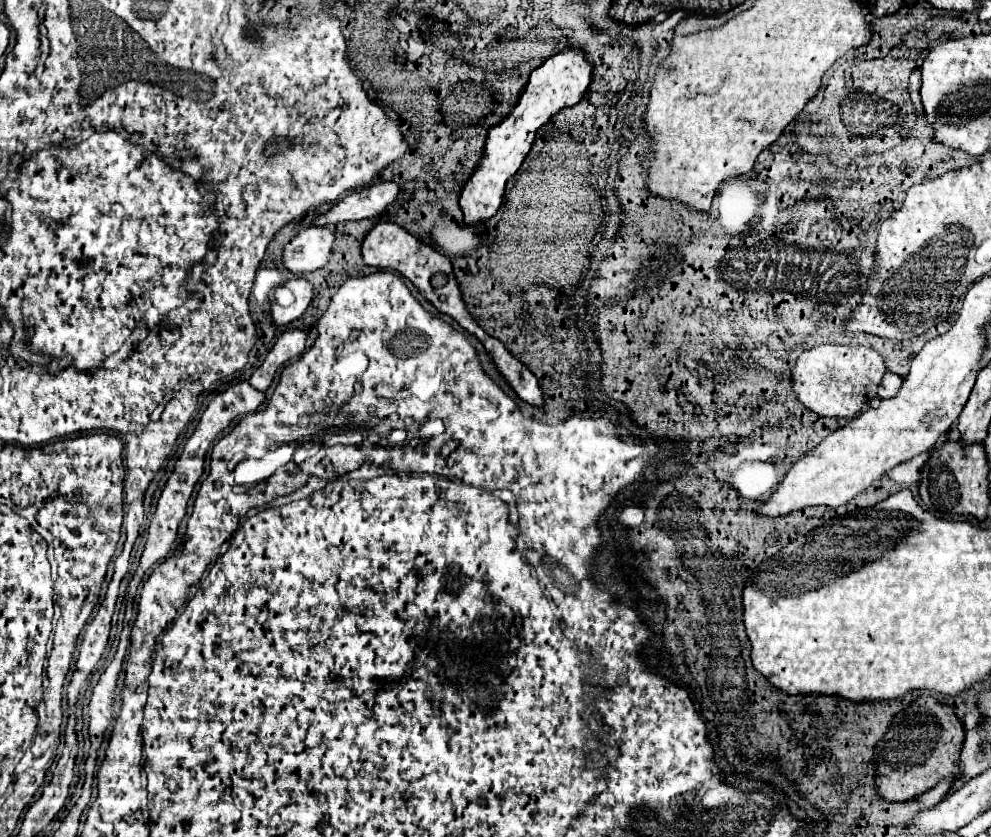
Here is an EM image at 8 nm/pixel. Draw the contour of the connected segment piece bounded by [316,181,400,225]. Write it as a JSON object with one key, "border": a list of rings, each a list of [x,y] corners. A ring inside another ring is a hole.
{"border":[[[378,181],[360,191],[350,191],[328,213],[320,215],[316,219],[316,225],[330,225],[338,221],[360,221],[360,219],[376,217],[394,203],[398,193],[400,193],[400,187],[392,181]]]}

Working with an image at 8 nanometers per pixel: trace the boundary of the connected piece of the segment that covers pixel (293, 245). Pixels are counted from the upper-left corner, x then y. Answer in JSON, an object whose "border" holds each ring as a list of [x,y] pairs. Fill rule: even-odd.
{"border":[[[308,227],[284,247],[282,261],[296,275],[310,273],[330,261],[334,245],[336,235],[328,227]]]}

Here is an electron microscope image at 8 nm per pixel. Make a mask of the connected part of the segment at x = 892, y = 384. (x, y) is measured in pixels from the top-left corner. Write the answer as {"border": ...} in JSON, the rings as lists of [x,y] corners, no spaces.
{"border":[[[886,373],[884,375],[884,379],[882,379],[882,383],[880,383],[880,387],[878,387],[878,397],[882,399],[882,397],[892,397],[892,395],[896,395],[898,391],[900,391],[900,387],[902,387],[902,377],[900,375],[896,375],[896,373]]]}

